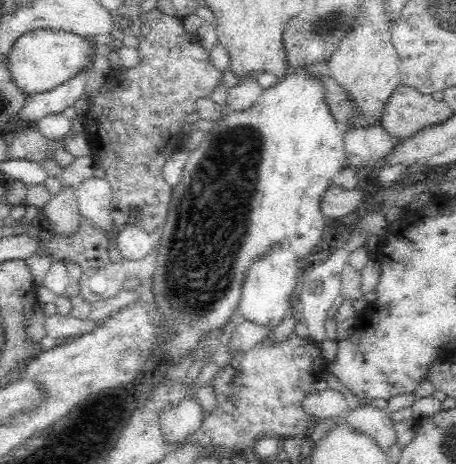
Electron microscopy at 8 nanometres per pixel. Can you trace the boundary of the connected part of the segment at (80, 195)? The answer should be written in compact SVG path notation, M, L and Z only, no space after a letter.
M89 177L75 188L78 208L93 227L112 235L115 227L109 216L109 205L113 195L110 183L104 177Z

